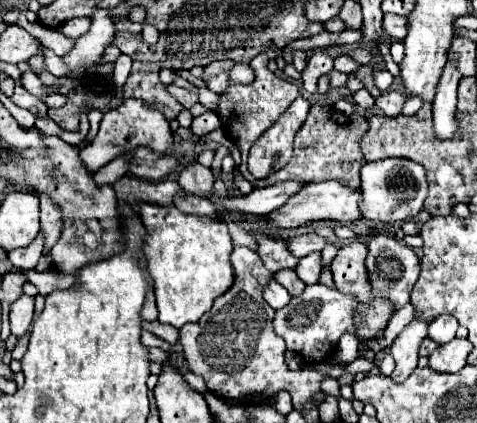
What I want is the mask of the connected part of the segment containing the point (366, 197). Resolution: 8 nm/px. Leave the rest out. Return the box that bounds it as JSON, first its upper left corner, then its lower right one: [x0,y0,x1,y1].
[361,158,427,222]

